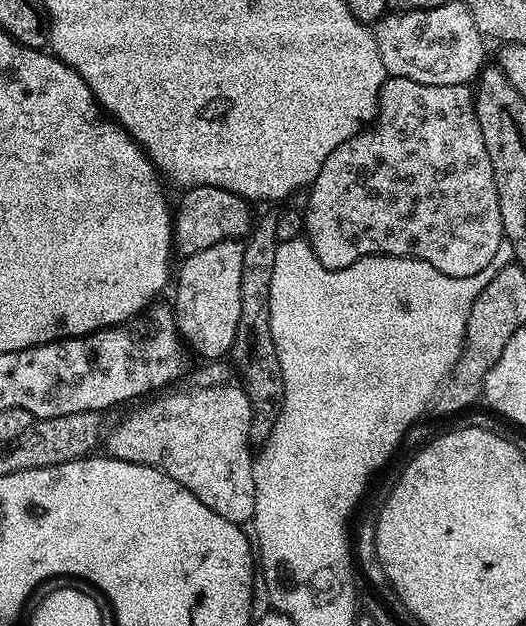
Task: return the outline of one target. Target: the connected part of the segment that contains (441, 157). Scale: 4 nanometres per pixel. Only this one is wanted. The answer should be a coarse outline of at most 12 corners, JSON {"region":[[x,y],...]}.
{"region":[[471,106],[377,115],[308,189],[331,270],[410,256],[479,274],[503,243]]}

